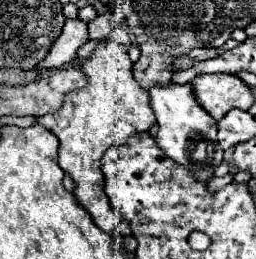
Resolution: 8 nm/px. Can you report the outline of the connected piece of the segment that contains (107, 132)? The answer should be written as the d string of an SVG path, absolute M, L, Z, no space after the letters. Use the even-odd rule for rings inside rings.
M116 41L100 43L94 55L82 65L82 71L90 77L90 85L80 91L68 93L64 97L62 109L38 117L38 123L52 131L60 141L58 163L66 173L70 173L76 183L72 191L76 201L90 213L92 221L102 231L126 237L131 234L130 226L114 207L110 207L110 197L106 195L100 163L102 155L110 147L128 141L134 135L148 133L154 127L150 97L132 77L132 61L128 57L128 49Z

